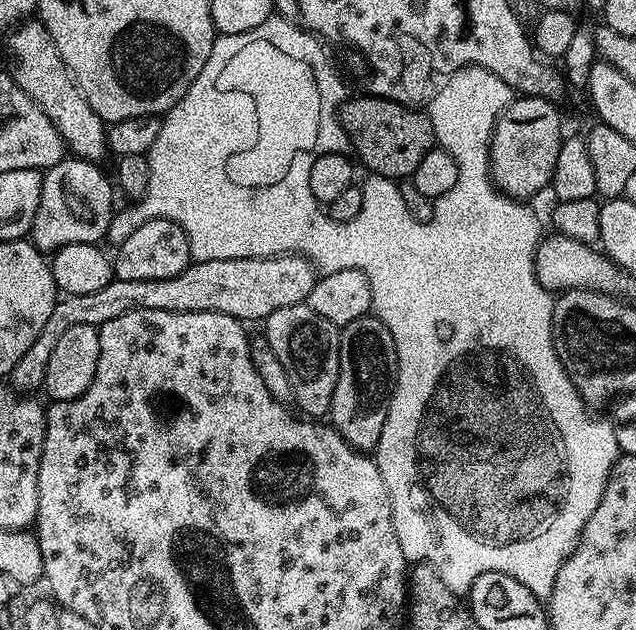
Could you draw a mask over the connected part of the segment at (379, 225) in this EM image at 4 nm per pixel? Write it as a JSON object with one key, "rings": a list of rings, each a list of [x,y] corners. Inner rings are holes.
{"rings":[[[280,17],[263,21],[259,29],[251,29],[247,33],[217,35],[213,40],[211,57],[207,57],[207,65],[203,65],[199,77],[191,81],[191,89],[187,89],[183,98],[170,111],[165,112],[161,119],[159,137],[155,137],[155,145],[151,145],[147,156],[151,181],[147,181],[147,193],[134,206],[138,207],[130,213],[128,226],[138,227],[147,219],[170,219],[172,223],[179,225],[179,229],[183,229],[189,242],[190,256],[197,261],[264,259],[266,255],[296,253],[305,256],[321,275],[335,273],[339,269],[359,269],[363,272],[371,285],[372,314],[381,319],[383,325],[387,325],[395,341],[397,354],[397,384],[393,390],[391,405],[387,409],[387,421],[383,421],[383,433],[379,437],[375,462],[391,497],[391,513],[395,521],[395,537],[399,537],[399,549],[403,549],[406,560],[413,563],[428,561],[437,570],[439,577],[443,577],[447,589],[451,589],[459,597],[468,592],[480,575],[498,571],[507,577],[515,577],[515,581],[525,583],[527,589],[531,589],[531,593],[535,593],[538,599],[548,600],[559,569],[565,564],[566,557],[577,548],[581,531],[587,521],[591,521],[591,513],[595,513],[603,497],[603,489],[619,458],[619,450],[614,424],[608,418],[596,419],[589,412],[592,410],[581,400],[581,394],[575,389],[571,377],[567,377],[555,353],[555,299],[537,279],[535,269],[537,246],[543,238],[541,223],[537,220],[536,213],[529,208],[528,202],[504,195],[494,183],[493,174],[489,172],[489,146],[493,140],[493,130],[497,119],[513,102],[515,92],[499,77],[495,77],[495,73],[470,65],[460,67],[448,76],[435,97],[427,104],[436,146],[451,153],[451,157],[455,157],[459,165],[459,181],[455,181],[455,186],[432,204],[433,220],[430,223],[420,223],[409,212],[409,207],[397,188],[400,186],[394,180],[380,177],[369,177],[369,180],[364,181],[365,200],[362,211],[353,220],[340,223],[329,218],[326,208],[318,203],[315,193],[311,193],[311,165],[315,165],[315,157],[323,157],[323,153],[345,153],[351,147],[339,118],[341,104],[347,98],[346,80],[339,74],[331,55],[329,60],[328,54],[330,52],[326,44],[318,36],[306,34],[294,23],[288,23]]]}

